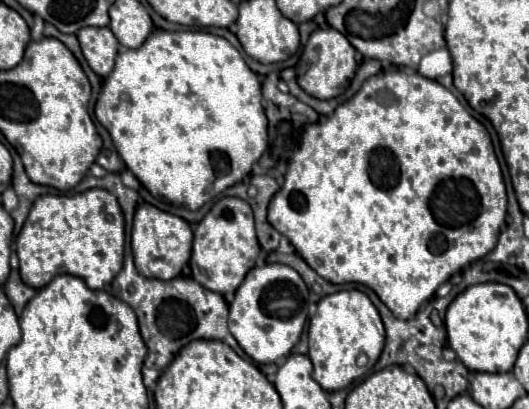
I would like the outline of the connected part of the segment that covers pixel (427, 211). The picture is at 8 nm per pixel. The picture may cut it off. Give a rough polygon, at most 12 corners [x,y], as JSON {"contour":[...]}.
{"contour":[[381,72],[305,126],[269,224],[395,318],[497,244],[487,130]]}

